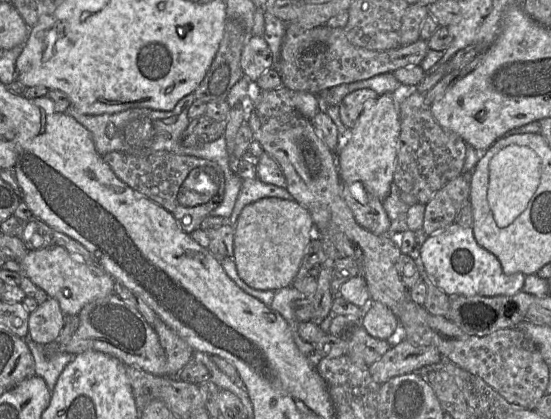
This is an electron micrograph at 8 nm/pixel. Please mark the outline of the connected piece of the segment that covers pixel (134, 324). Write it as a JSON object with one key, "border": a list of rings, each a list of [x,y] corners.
{"border":[[[115,293],[85,305],[80,313],[79,327],[67,344],[52,342],[43,346],[45,355],[70,353],[78,355],[86,351],[97,351],[120,360],[126,366],[142,369],[153,375],[168,377],[166,354],[154,328],[132,305]]]}

